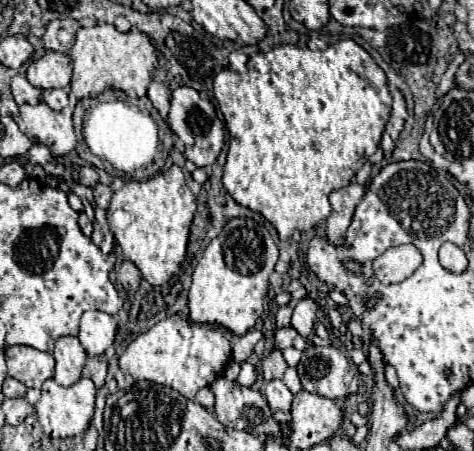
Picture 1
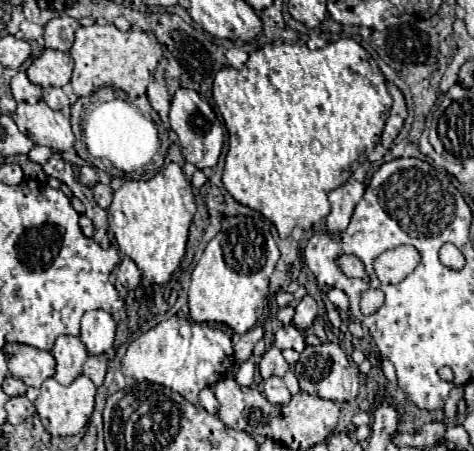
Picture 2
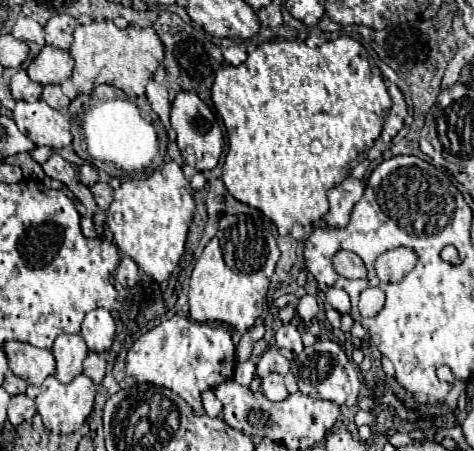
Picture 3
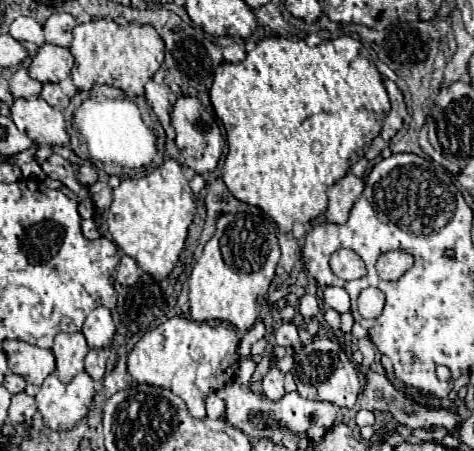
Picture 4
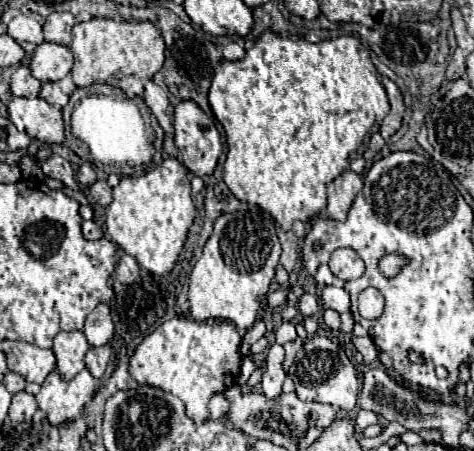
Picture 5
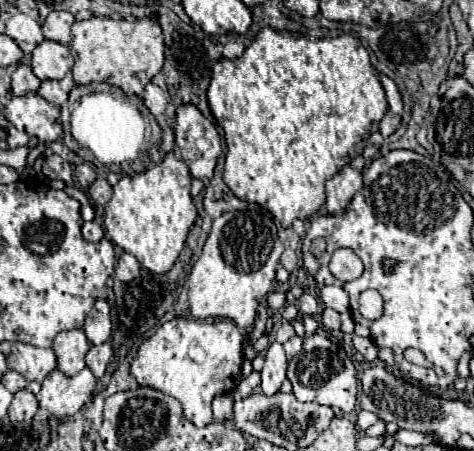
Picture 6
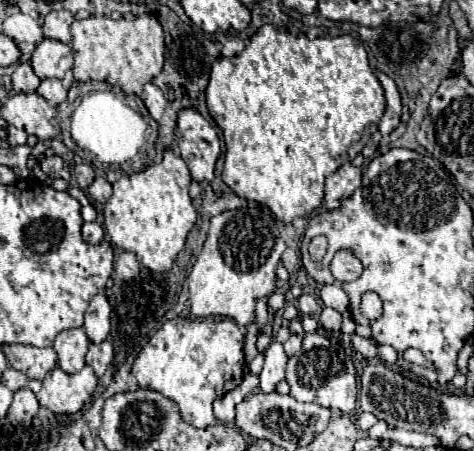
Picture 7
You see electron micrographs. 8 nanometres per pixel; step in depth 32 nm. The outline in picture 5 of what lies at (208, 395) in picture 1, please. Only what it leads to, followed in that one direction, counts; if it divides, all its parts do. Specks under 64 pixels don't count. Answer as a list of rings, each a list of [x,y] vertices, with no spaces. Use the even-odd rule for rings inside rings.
[[[214,394],[208,402],[208,410],[210,410],[210,418],[212,420],[226,420],[228,414],[228,400],[220,394]]]

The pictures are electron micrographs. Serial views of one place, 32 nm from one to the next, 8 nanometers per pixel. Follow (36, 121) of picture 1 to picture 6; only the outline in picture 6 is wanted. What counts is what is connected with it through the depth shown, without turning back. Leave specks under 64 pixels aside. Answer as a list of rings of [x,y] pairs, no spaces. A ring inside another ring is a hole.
[[[38,94],[12,96],[4,108],[4,116],[28,136],[36,136],[40,142],[62,140],[62,126],[58,124],[60,110],[48,104]]]

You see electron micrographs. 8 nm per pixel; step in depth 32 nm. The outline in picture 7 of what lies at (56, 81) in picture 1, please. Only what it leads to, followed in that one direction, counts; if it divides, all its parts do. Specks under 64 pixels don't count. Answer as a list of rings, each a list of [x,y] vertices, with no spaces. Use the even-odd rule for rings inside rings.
[[[42,40],[36,50],[32,52],[30,60],[36,76],[40,80],[44,78],[64,78],[64,74],[72,68],[72,48],[68,44],[62,44],[58,40]]]

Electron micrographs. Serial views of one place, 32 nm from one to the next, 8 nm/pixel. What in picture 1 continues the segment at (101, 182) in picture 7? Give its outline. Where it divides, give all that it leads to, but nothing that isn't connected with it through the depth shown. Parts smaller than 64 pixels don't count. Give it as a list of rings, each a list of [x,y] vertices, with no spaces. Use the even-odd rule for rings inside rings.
[[[98,184],[98,186],[94,188],[94,200],[96,200],[96,204],[98,204],[102,210],[106,210],[106,208],[108,208],[110,198],[112,198],[112,190],[110,190],[110,186]]]

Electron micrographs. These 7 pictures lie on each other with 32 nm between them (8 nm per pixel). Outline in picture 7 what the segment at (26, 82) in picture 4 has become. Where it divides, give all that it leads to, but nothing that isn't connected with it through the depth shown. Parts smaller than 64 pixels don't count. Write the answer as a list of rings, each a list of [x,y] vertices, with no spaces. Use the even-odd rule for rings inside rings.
[[[18,64],[16,72],[12,74],[12,88],[14,92],[36,92],[40,78],[34,74],[30,64]]]

